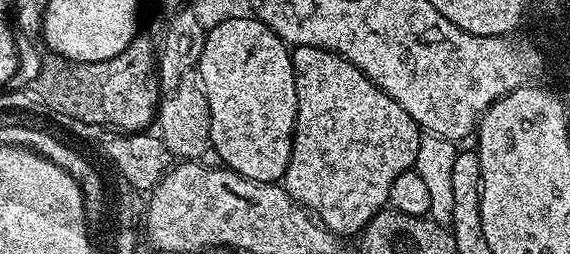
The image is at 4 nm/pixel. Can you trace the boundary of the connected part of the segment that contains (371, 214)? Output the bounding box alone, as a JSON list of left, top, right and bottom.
[282,45,422,238]

